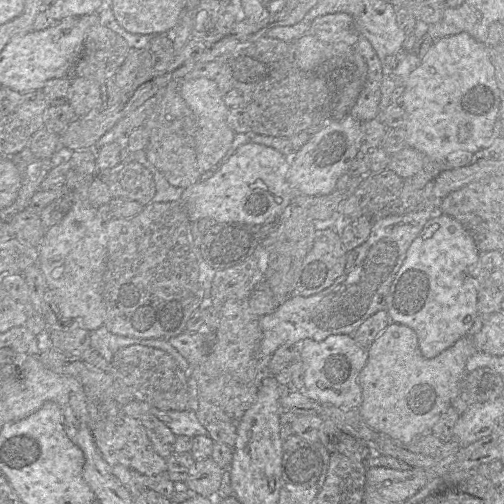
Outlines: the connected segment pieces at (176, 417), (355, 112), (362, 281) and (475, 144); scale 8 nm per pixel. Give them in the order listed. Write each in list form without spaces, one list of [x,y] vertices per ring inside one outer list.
[[[149,405],[149,413],[164,422],[171,431],[176,435],[185,435],[191,438],[196,436],[209,436],[207,429],[200,423],[196,412],[189,410],[175,411],[159,410],[156,407]]]
[[[360,35],[356,44],[357,52],[365,60],[368,73],[359,97],[349,114],[360,122],[375,119],[379,115],[382,68],[373,46],[367,38]]]
[[[437,209],[380,216],[373,223],[367,240],[347,252],[344,272],[330,287],[308,297],[292,295],[272,313],[259,317],[262,339],[256,353],[257,375],[253,382],[259,387],[260,382],[270,375],[269,362],[281,345],[299,344],[304,339],[321,342],[330,335],[353,335],[368,317],[385,310],[390,285],[409,246],[427,221],[439,215]]]
[[[467,32],[444,37],[431,46],[427,54],[420,60],[419,65],[410,73],[405,82],[402,107],[404,109],[403,128],[406,132],[407,146],[421,152],[431,161],[445,161],[451,153],[457,151],[466,151],[475,154],[479,150],[488,147],[494,138],[499,135],[499,106],[500,94],[495,68],[484,44],[476,41]]]

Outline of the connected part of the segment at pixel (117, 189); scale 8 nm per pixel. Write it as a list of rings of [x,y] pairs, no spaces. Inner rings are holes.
[[[135,160],[132,162],[120,162],[114,168],[98,173],[97,177],[108,186],[113,198],[137,201],[146,206],[152,202],[156,194],[156,184],[153,174]]]

